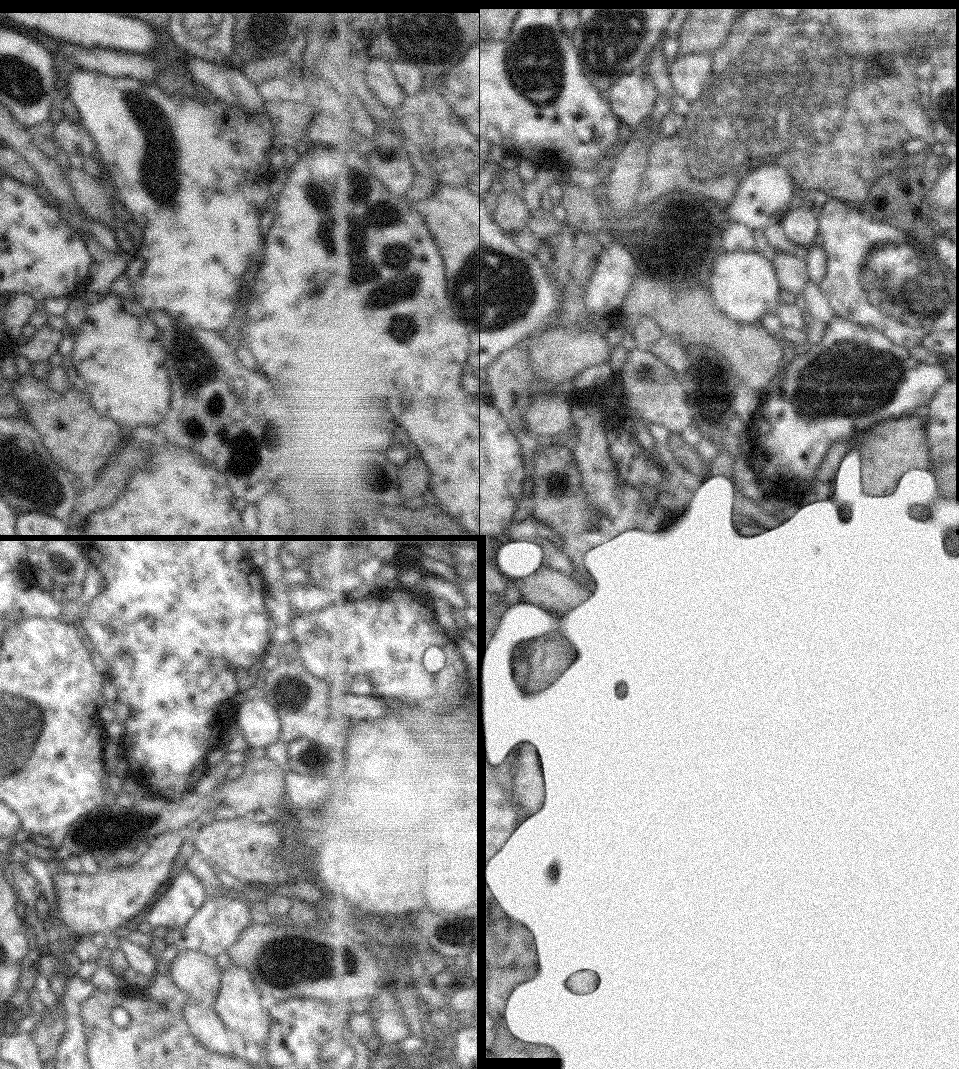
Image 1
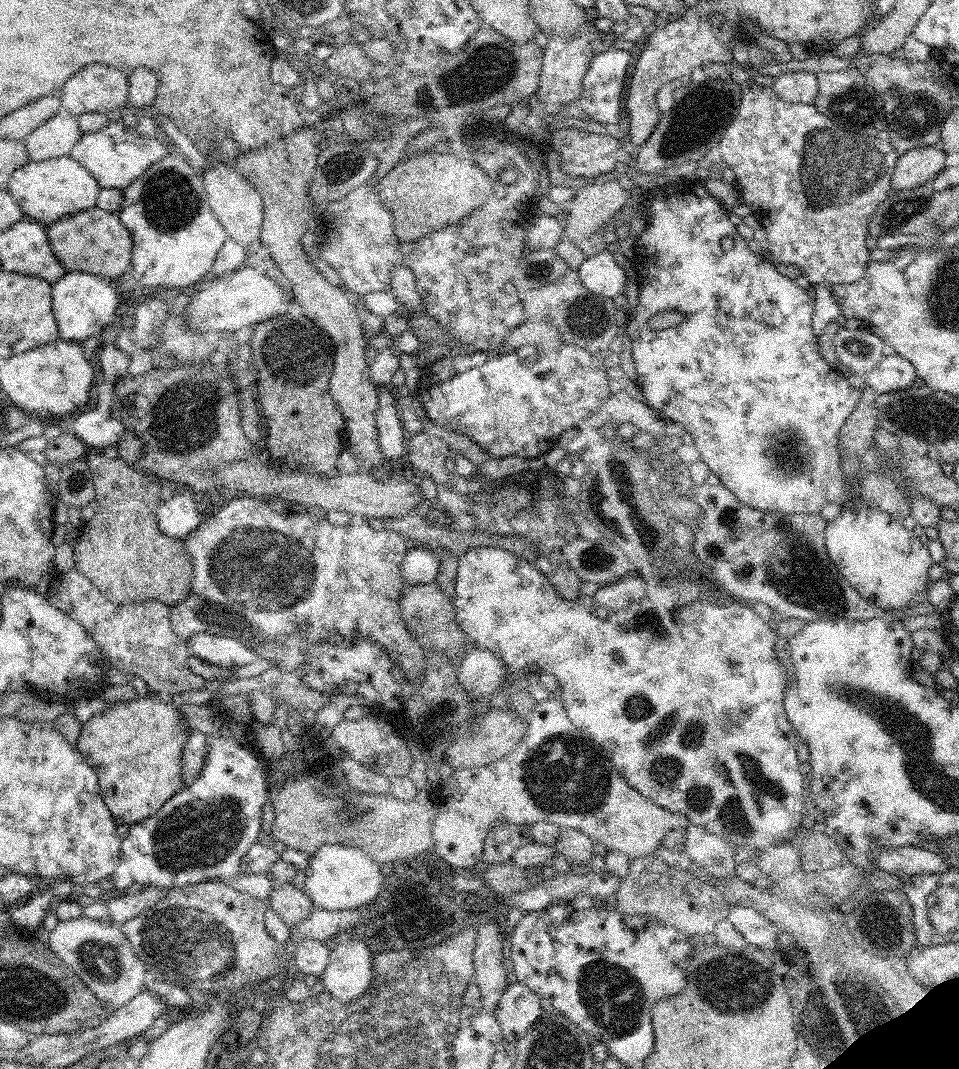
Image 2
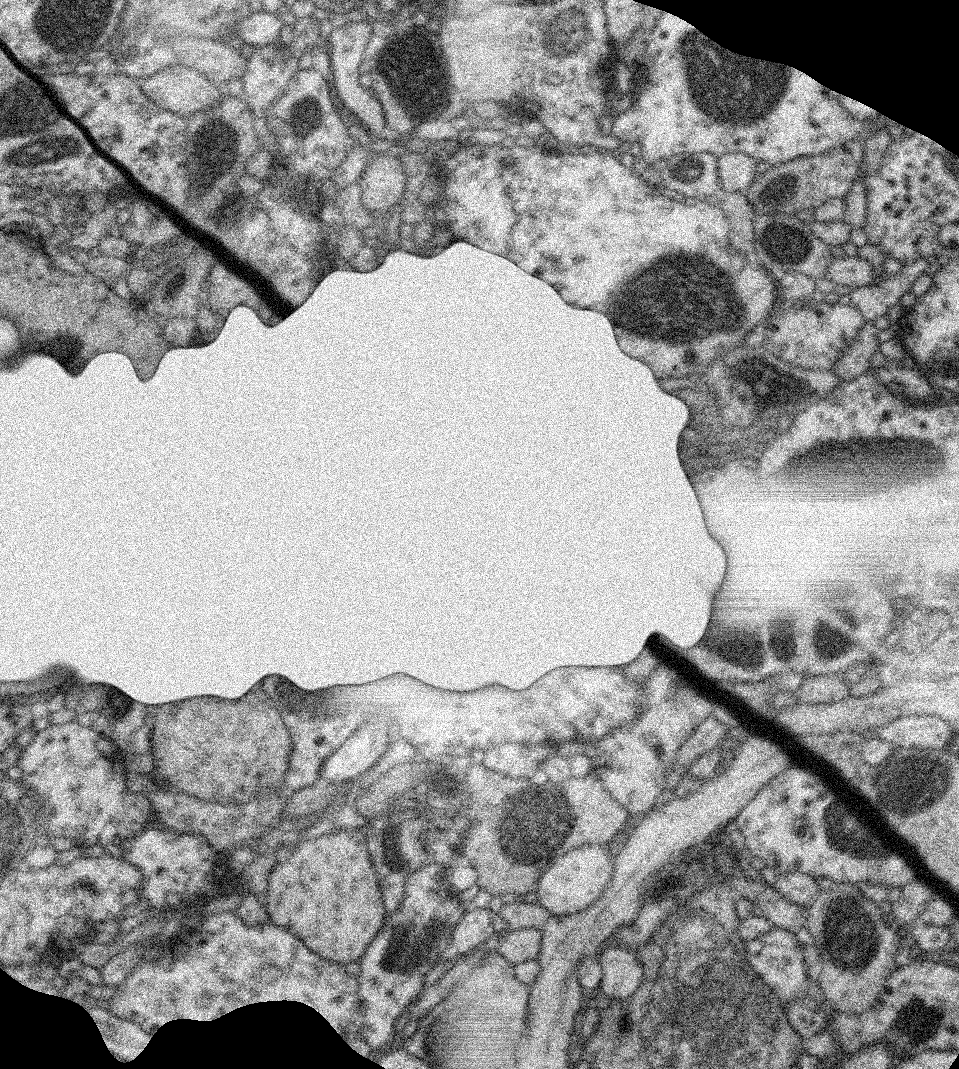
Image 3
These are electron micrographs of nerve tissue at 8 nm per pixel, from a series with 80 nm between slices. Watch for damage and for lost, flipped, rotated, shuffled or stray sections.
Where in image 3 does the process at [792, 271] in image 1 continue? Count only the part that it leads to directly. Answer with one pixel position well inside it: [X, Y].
[523, 945]

